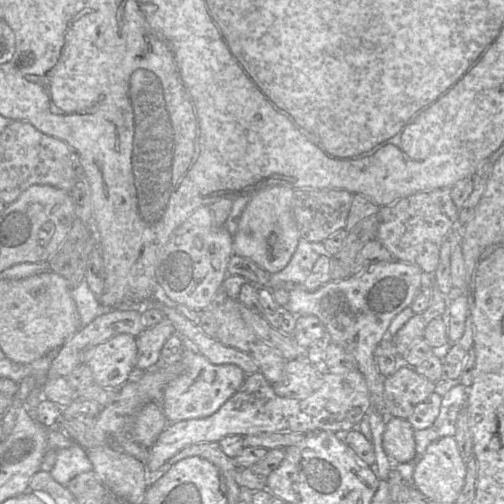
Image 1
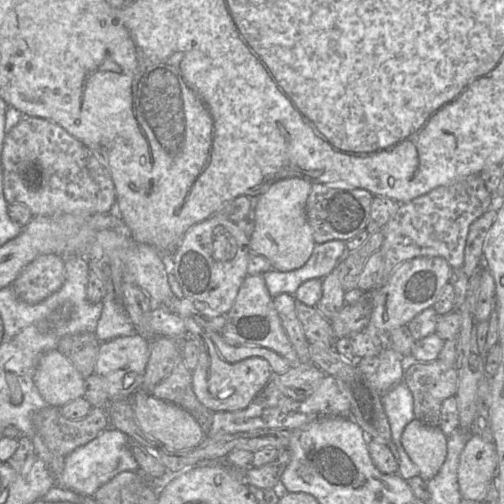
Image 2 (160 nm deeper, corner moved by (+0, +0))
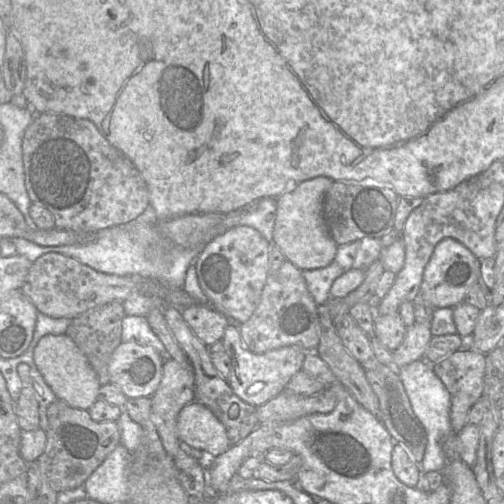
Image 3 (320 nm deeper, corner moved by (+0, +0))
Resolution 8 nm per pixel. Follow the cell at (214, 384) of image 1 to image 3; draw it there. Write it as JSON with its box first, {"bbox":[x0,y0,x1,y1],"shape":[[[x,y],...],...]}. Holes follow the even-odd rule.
{"bbox":[221,323,307,407],"shape":[[[230,323],[221,339],[230,358],[230,374],[226,378],[233,392],[244,402],[258,407],[282,392],[290,378],[302,369],[307,351],[297,346],[285,346],[264,353],[253,353],[243,343],[239,324]]]}

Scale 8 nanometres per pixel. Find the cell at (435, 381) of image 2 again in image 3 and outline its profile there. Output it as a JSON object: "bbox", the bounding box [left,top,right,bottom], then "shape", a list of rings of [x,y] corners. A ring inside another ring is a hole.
{"bbox":[432,349,486,434],"shape":[[[460,349],[432,364],[432,368],[451,395],[450,421],[453,433],[458,434],[465,424],[470,409],[483,395],[486,354]]]}

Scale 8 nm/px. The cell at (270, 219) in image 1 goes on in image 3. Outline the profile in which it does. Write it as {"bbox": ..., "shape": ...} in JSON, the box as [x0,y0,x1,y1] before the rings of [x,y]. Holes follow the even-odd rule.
{"bbox":[271,177,338,271],"shape":[[[314,177],[292,186],[277,198],[271,243],[302,271],[326,267],[335,257],[338,244],[330,236],[323,217],[324,197],[333,182],[329,177]]]}

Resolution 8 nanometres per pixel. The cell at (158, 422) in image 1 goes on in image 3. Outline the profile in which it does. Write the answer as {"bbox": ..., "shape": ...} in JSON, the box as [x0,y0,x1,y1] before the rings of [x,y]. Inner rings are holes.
{"bbox":[177,401,232,457],"shape":[[[195,401],[179,412],[177,433],[180,443],[212,457],[218,457],[232,446],[225,426],[209,408]]]}

